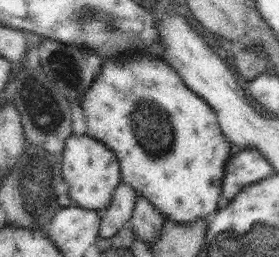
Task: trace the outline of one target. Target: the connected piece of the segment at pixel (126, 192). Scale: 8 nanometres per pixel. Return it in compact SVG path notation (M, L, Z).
M122 181L114 190L111 202L106 207L106 215L101 218L99 235L101 237L112 237L119 229L131 219L138 193L132 186Z

